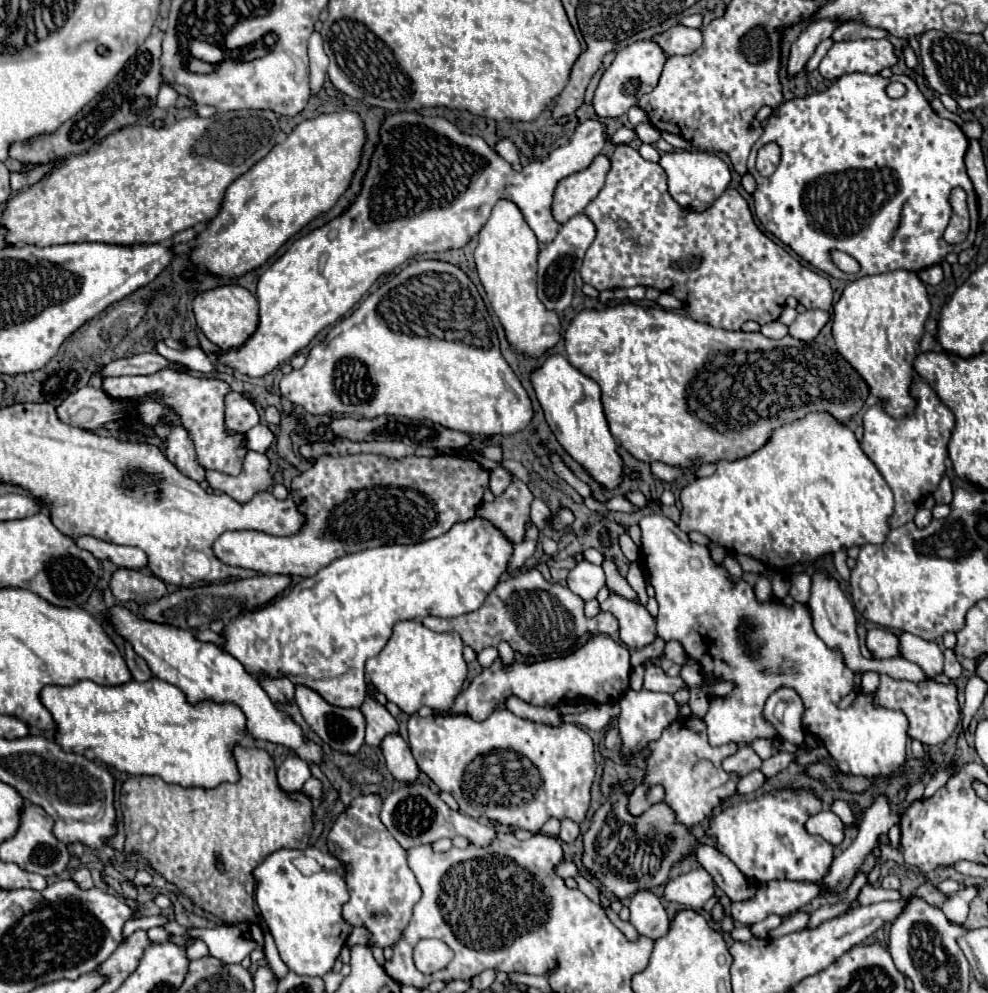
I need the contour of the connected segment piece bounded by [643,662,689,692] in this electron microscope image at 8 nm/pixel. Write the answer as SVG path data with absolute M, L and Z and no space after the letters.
M653 662L645 664L645 684L643 688L653 690L653 692L675 692L673 688L689 688L681 678L669 678L659 666Z

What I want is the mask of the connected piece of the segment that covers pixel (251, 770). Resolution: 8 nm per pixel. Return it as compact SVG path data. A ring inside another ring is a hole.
M241 746L233 748L233 758L239 764L239 780L235 784L221 782L219 786L207 788L183 788L179 784L167 784L157 776L129 776L121 786L121 812L125 826L125 850L139 850L155 872L159 872L167 882L173 882L185 896L189 896L203 910L219 916L225 924L253 922L253 868L271 852L281 848L307 848L313 830L313 810L311 798L307 794L291 794L279 788L275 778L275 764L267 750ZM143 824L153 824L157 828L157 838L153 842L143 842L139 828ZM217 856L225 862L225 870L217 870Z

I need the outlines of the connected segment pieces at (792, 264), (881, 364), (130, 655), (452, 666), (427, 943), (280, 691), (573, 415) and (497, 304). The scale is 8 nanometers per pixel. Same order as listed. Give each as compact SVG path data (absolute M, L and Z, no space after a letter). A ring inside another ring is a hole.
M627 144L615 148L605 186L583 212L595 224L597 236L585 254L581 276L585 284L595 286L597 290L613 286L631 288L639 284L653 286L687 304L687 314L697 322L707 322L723 330L741 330L741 324L747 320L757 324L777 320L789 296L797 298L799 304L809 310L831 308L833 290L829 280L803 266L787 250L767 238L755 224L747 200L737 190L727 188L705 212L683 210L667 192L665 170L659 164L643 160L641 154Z
M895 270L877 276L863 276L851 282L833 310L833 338L837 344L837 352L861 374L861 378L869 384L871 396L875 396L883 406L887 406L887 414L893 418L903 418L903 414L911 414L915 410L915 398L911 398L911 382L913 382L913 360L919 350L919 342L925 332L925 320L929 316L931 304L923 282L917 272Z
M125 644L125 662L127 662L127 668L129 668L131 676L133 676L137 682L145 682L145 680L151 678L149 666L145 664L143 658L139 658L139 656L133 652L131 644Z
M401 620L393 626L387 646L367 660L365 672L371 684L405 714L415 714L421 706L445 712L453 706L467 676L461 636L457 632L433 632L417 620Z
M435 938L419 940L415 944L413 954L415 954L417 968L423 974L431 974L431 972L445 968L453 958L453 950L443 940L435 940Z
M265 674L257 676L265 692L275 700L275 702L287 702L295 698L295 686L289 678L267 678Z
M561 354L547 356L545 362L531 372L531 384L545 412L547 424L557 436L559 444L605 488L613 490L619 486L623 474L623 460L617 454L617 442L609 432L603 406L601 390L595 380L587 378Z
M499 200L491 210L489 220L477 234L477 248L473 256L479 280L507 332L513 350L531 356L543 354L559 340L559 316L549 312L537 298L537 254L539 242L527 226L523 212L515 206L515 202ZM545 326L551 326L553 332L547 334Z

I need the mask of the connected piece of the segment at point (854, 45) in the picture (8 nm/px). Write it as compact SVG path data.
M889 40L835 42L821 60L819 72L827 80L835 80L853 72L879 74L883 68L895 66L897 60L899 56Z

